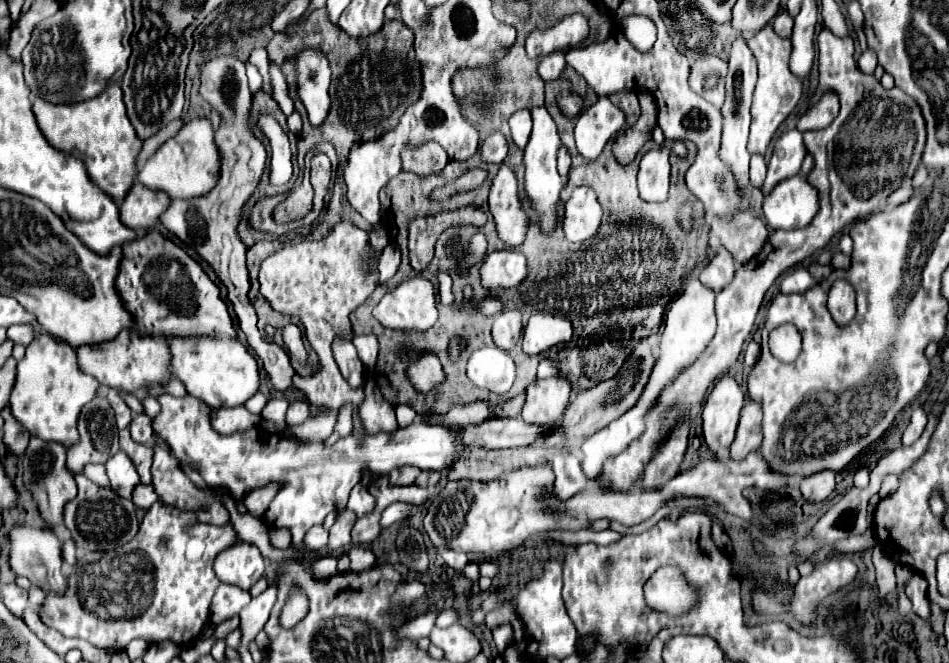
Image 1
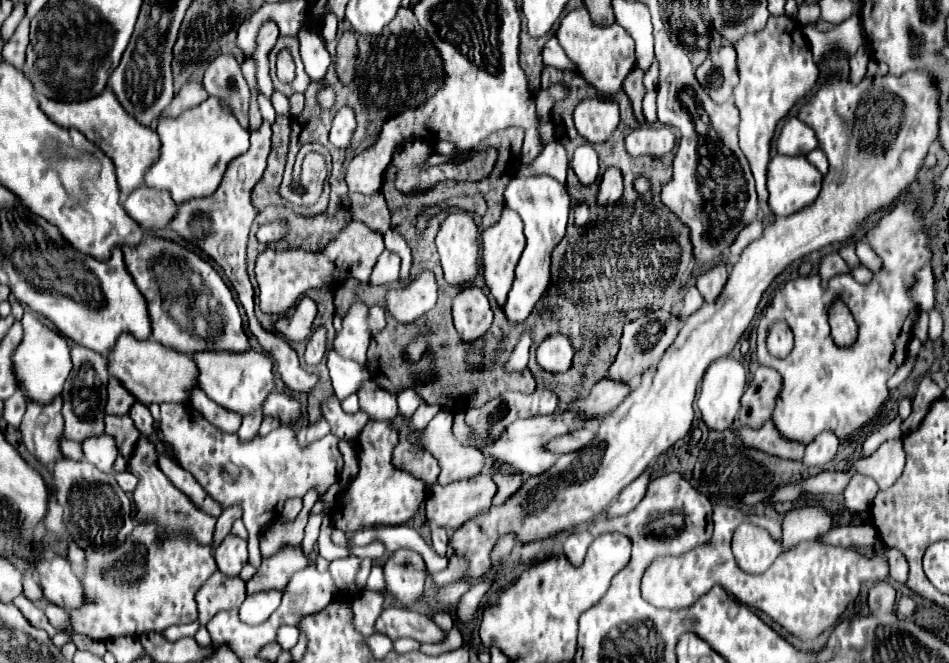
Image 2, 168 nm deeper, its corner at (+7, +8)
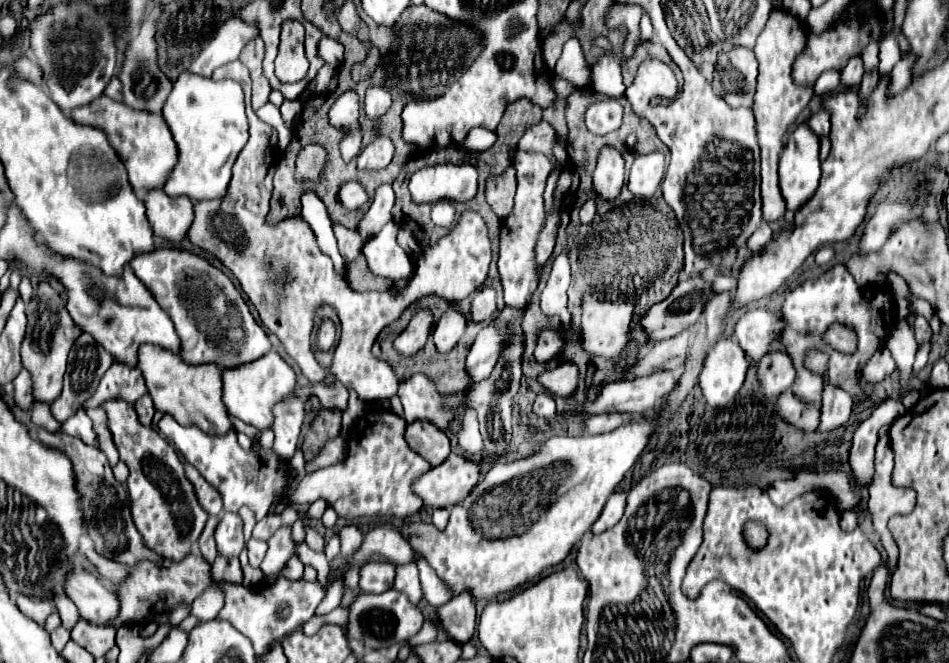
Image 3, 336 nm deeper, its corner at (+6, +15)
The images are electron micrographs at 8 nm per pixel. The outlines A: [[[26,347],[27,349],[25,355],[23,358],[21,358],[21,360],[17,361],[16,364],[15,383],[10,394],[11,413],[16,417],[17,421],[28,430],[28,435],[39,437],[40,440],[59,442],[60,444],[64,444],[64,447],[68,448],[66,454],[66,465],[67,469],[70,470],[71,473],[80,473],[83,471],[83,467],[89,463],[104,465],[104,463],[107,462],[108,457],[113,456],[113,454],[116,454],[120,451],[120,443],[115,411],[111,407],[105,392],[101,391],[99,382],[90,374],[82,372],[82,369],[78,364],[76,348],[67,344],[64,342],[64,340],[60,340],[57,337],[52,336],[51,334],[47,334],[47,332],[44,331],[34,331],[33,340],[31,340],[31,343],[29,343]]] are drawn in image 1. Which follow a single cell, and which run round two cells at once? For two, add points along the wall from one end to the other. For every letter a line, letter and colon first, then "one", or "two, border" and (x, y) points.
A: two, border (100, 390), (79, 410), (78, 416), (75, 419), (77, 439), (69, 449)

